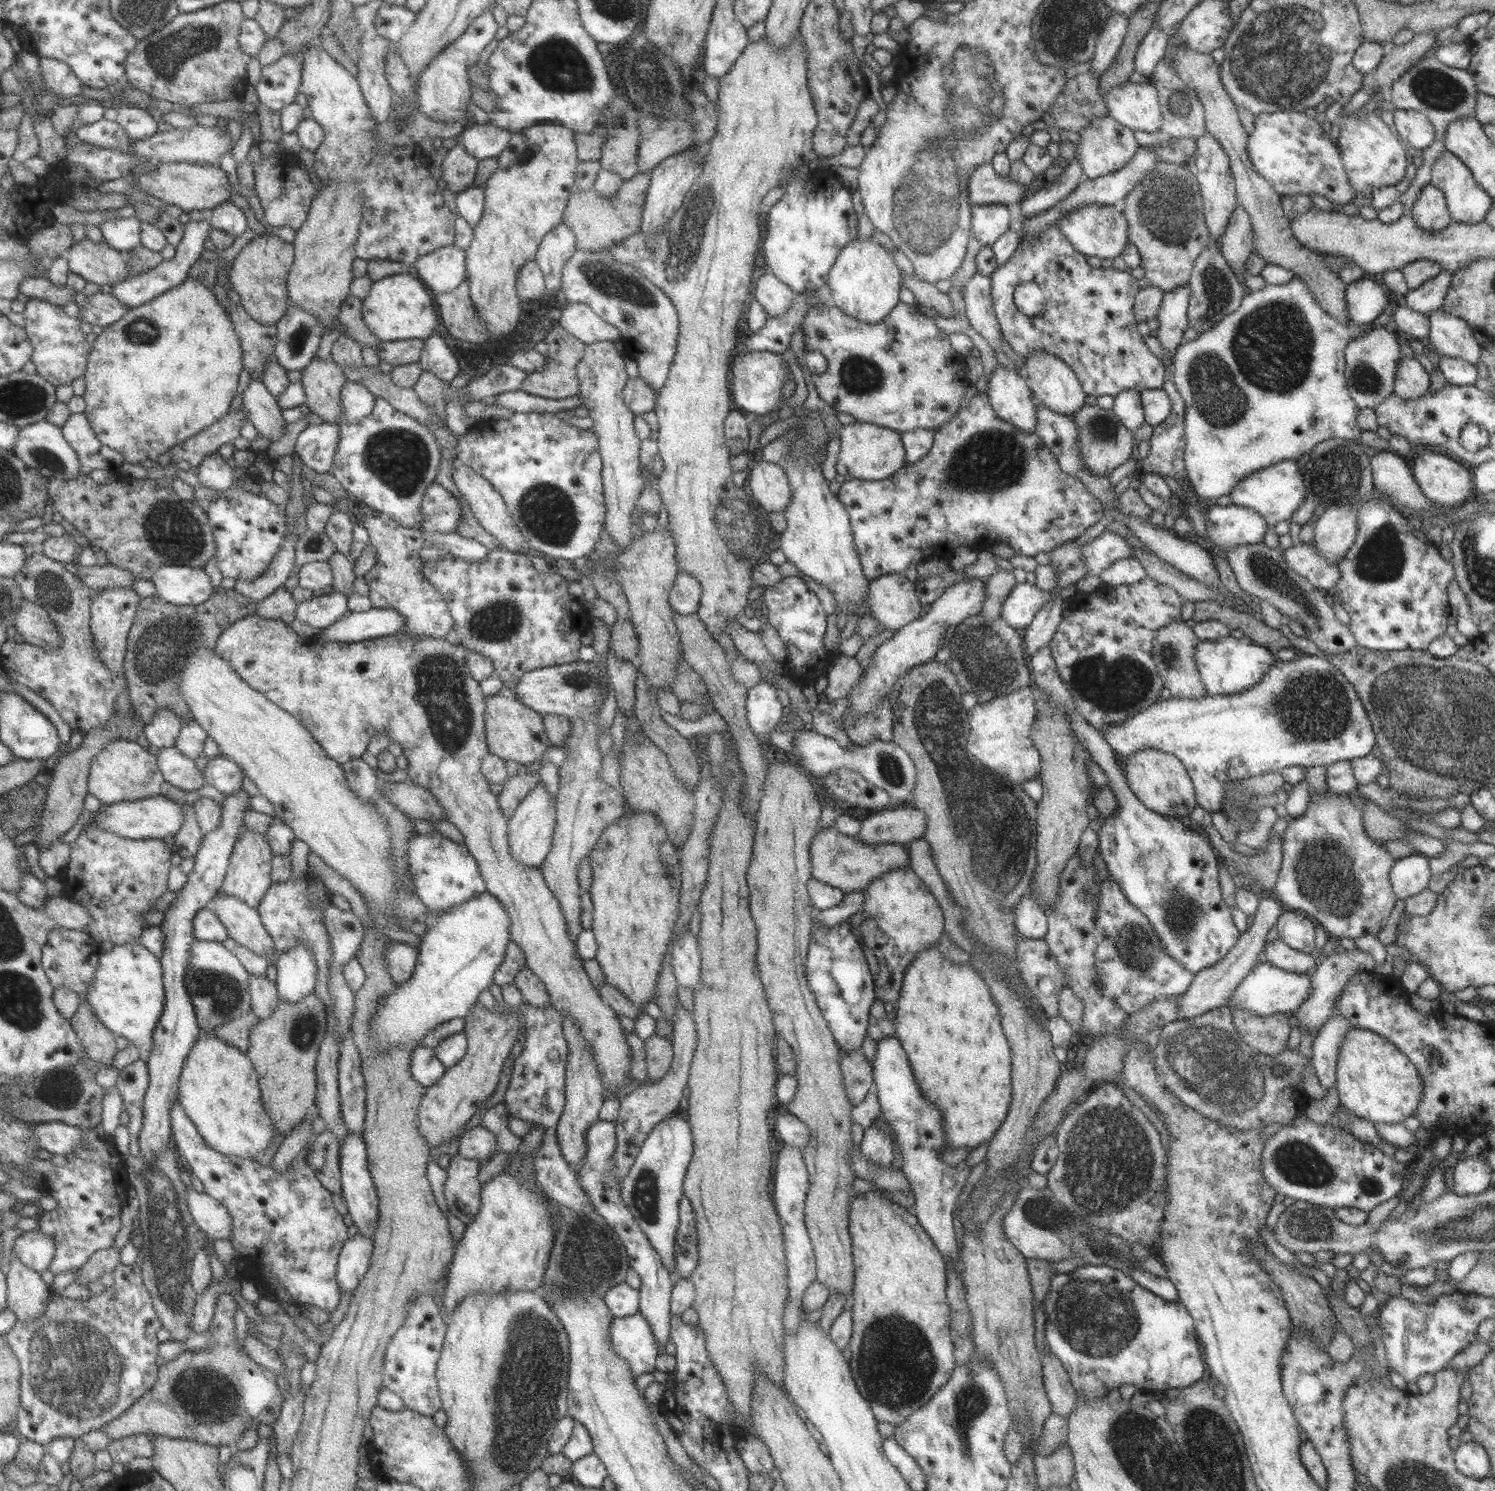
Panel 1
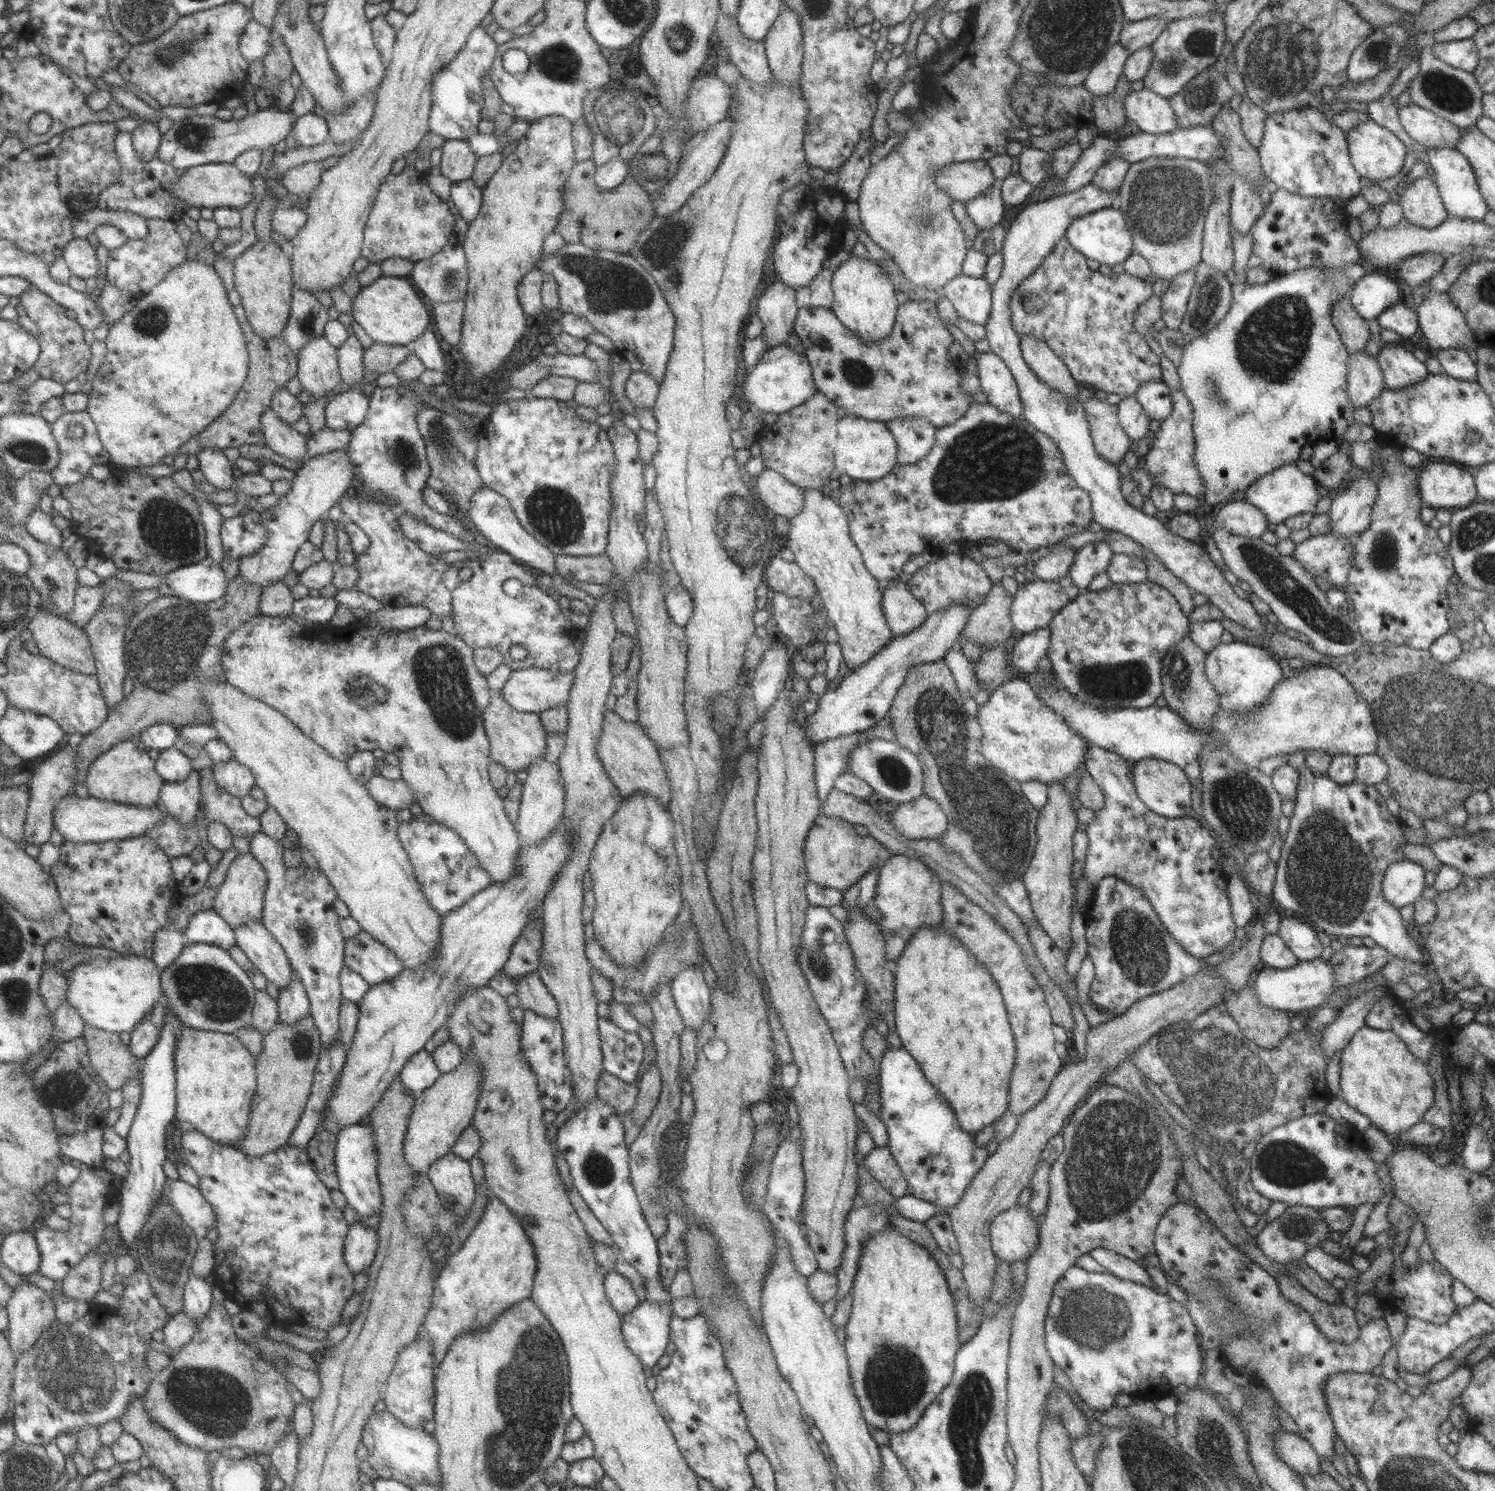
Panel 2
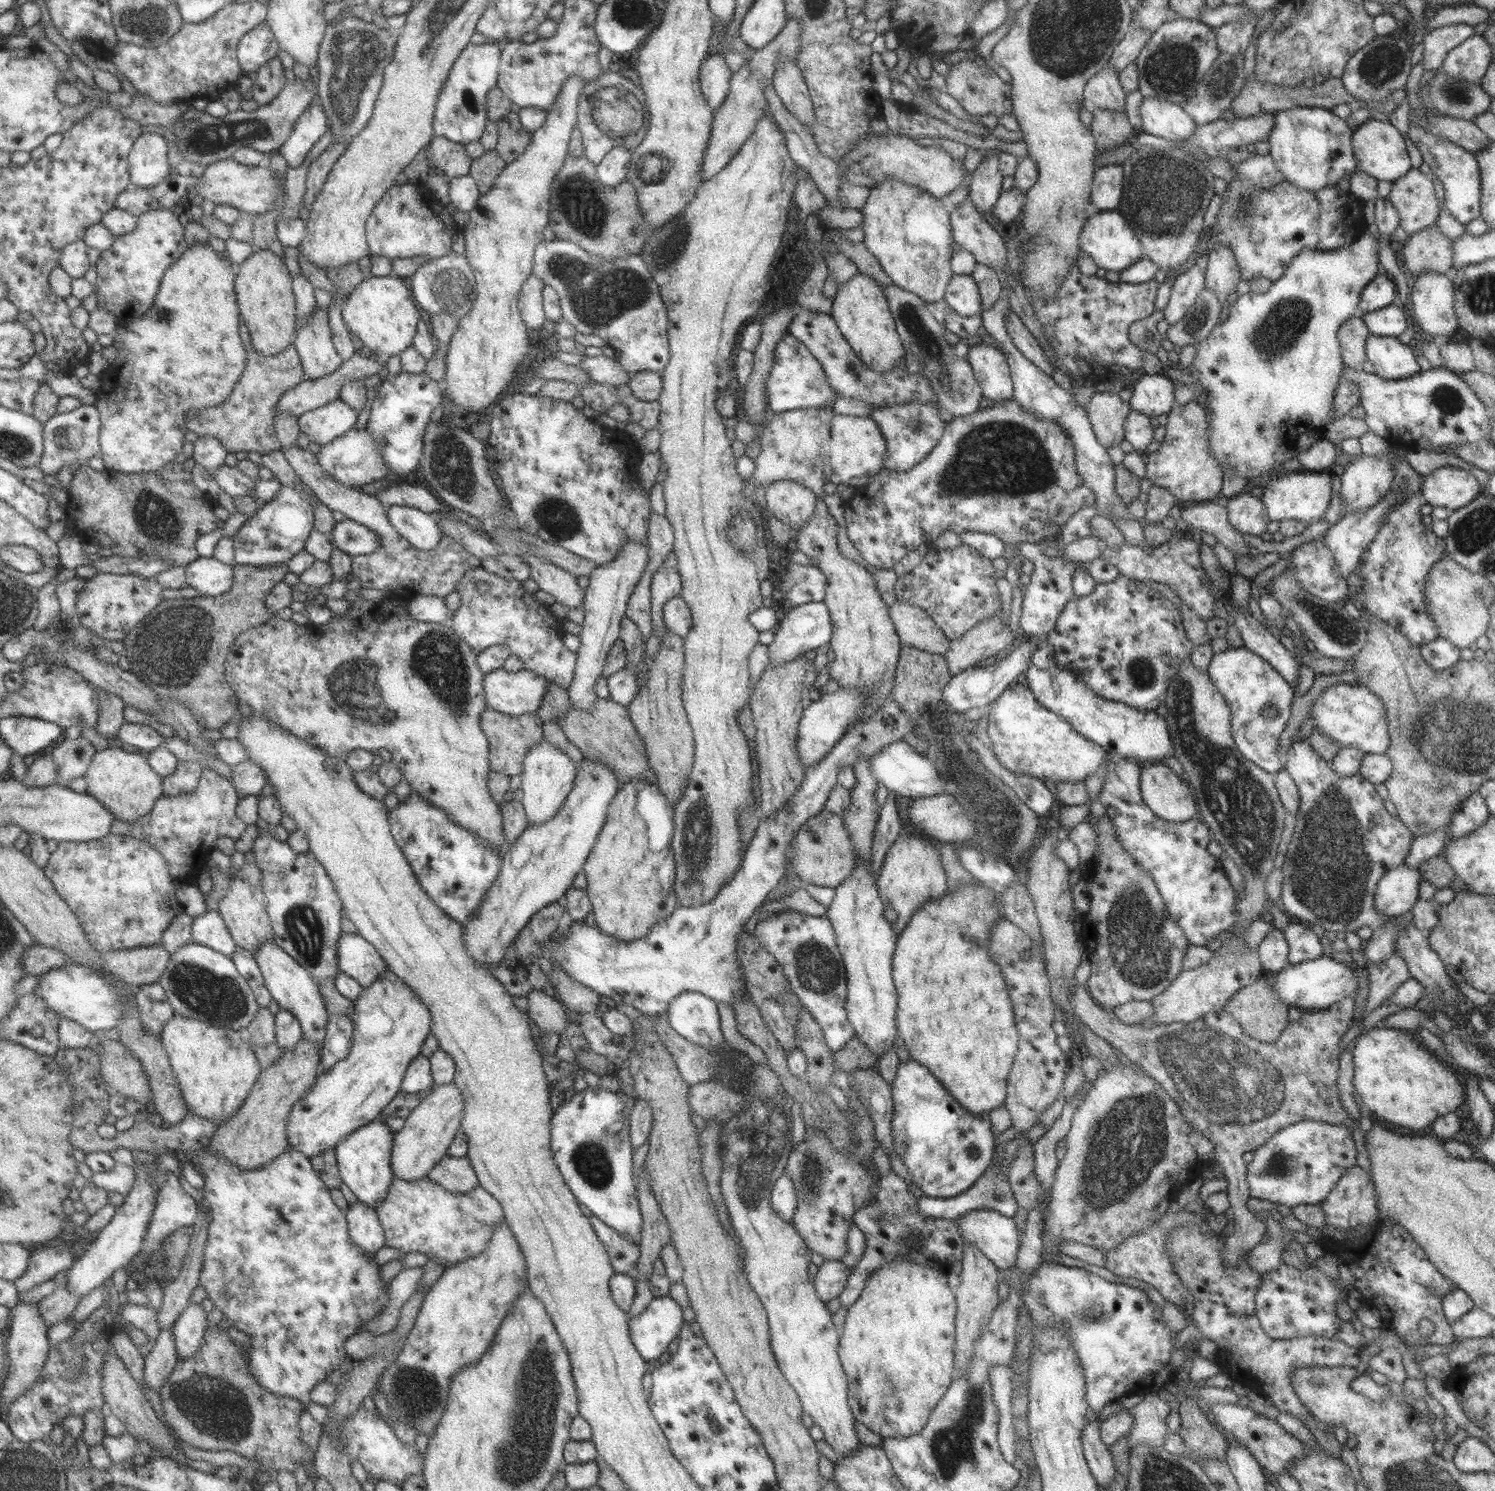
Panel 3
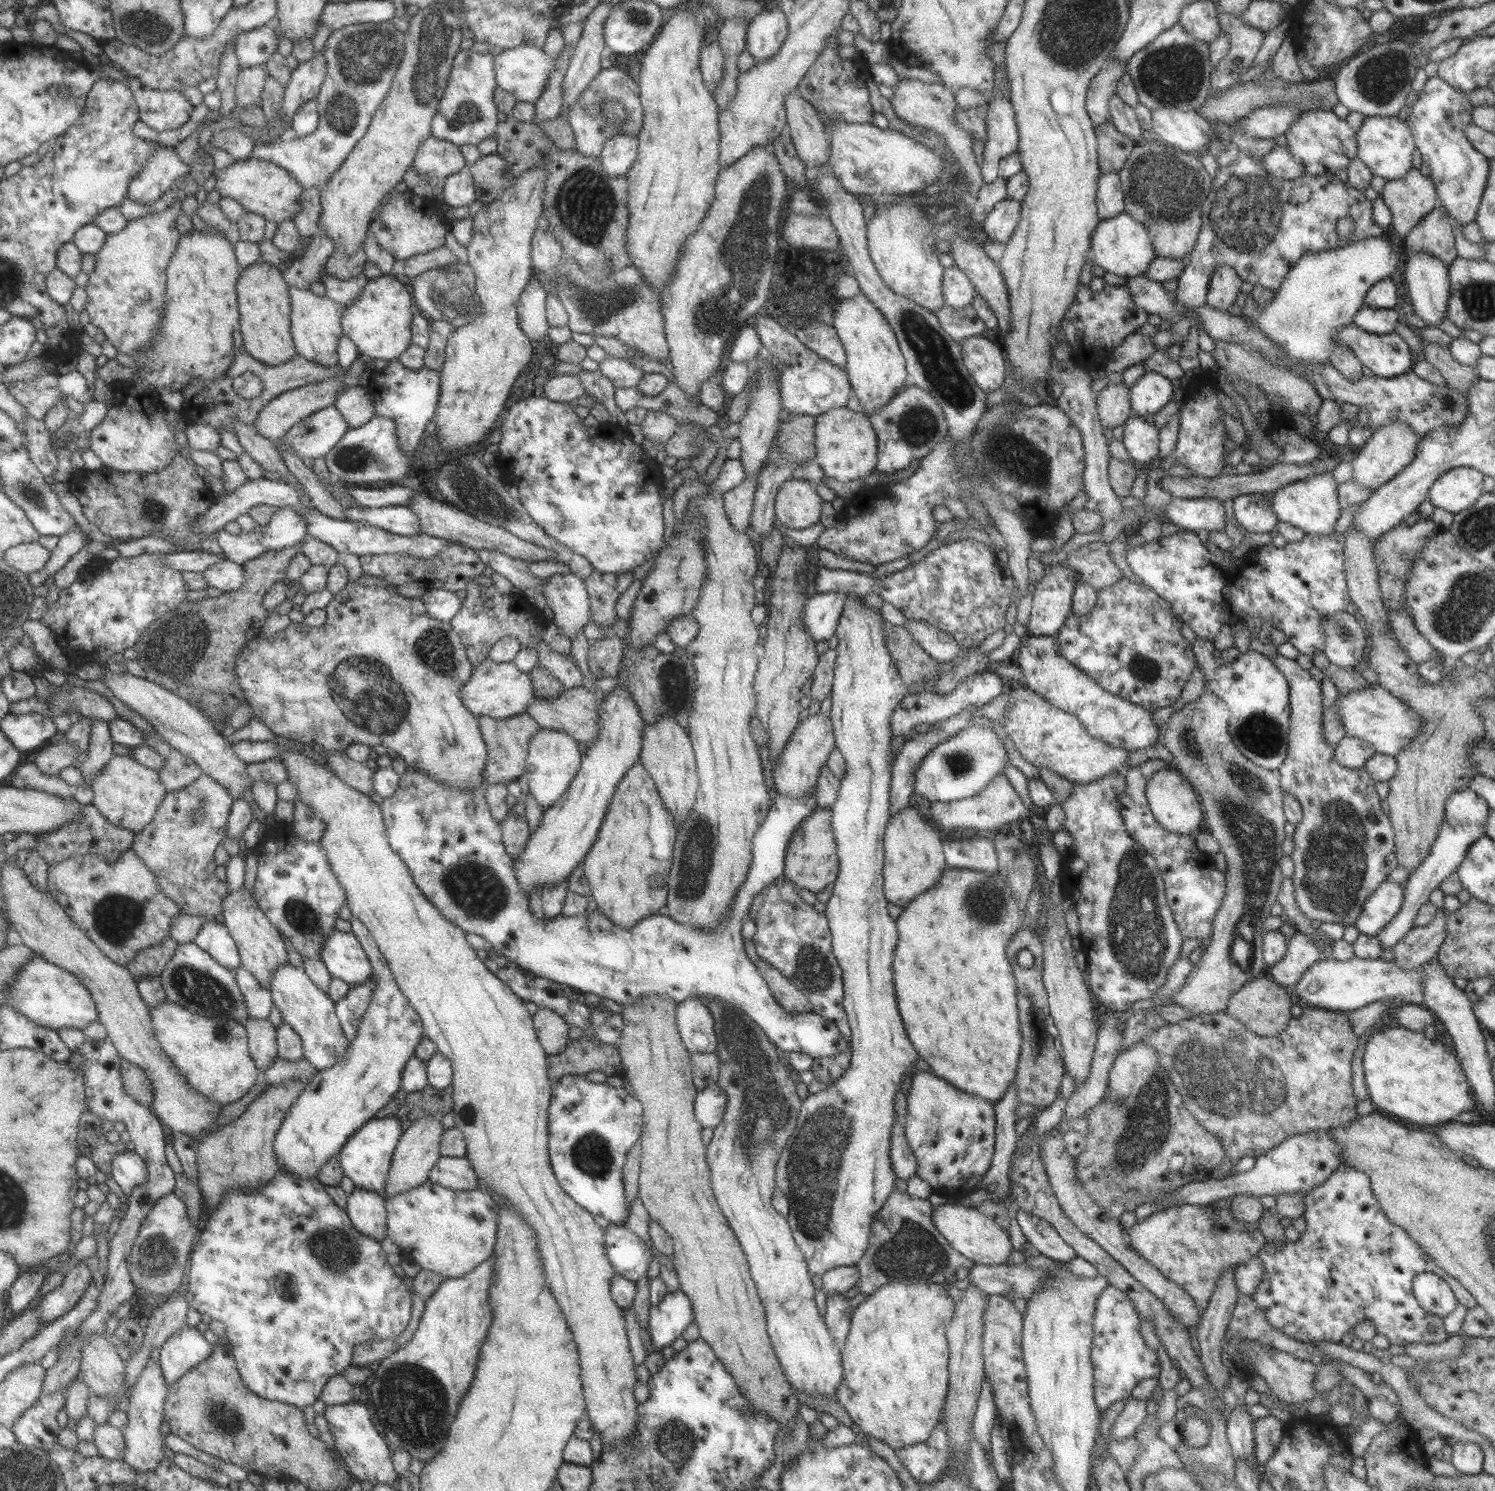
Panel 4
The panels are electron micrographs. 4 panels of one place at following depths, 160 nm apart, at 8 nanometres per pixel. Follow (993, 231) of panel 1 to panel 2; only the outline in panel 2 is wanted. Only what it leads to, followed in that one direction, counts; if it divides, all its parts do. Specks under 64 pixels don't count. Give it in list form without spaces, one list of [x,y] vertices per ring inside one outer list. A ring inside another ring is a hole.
[[[999,182],[981,192],[981,196],[969,200],[964,206],[967,217],[979,230],[987,231],[996,224],[1003,224],[1005,204],[1000,196]]]

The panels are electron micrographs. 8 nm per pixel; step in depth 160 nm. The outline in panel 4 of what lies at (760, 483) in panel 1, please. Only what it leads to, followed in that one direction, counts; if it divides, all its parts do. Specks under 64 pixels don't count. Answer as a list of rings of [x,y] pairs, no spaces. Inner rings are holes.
[[[789,479],[777,489],[774,498],[774,513],[776,520],[787,528],[807,528],[819,522],[823,501],[817,495],[815,486],[806,480]]]

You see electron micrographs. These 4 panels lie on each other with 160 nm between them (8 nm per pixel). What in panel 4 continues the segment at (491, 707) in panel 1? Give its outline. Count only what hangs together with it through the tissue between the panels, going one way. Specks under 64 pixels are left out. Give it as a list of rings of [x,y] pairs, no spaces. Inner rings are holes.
[[[525,712],[509,718],[495,720],[488,716],[478,717],[479,732],[487,748],[487,761],[482,770],[482,779],[486,784],[505,784],[515,781],[524,774],[528,743],[540,726]]]

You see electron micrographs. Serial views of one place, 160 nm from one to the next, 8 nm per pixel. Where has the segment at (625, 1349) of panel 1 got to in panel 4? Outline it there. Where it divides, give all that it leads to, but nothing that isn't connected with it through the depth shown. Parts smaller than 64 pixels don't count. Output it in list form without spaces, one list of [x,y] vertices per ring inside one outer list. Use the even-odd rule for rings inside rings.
[[[679,1288],[668,1291],[656,1305],[651,1305],[647,1320],[647,1335],[652,1338],[656,1350],[669,1346],[694,1320],[689,1297]]]

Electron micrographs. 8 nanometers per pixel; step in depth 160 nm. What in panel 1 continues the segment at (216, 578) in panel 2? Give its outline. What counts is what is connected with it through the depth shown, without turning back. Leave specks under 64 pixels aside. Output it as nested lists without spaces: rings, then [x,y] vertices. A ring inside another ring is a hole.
[[[160,566],[152,573],[156,596],[176,606],[196,606],[211,596],[212,584],[202,567]]]

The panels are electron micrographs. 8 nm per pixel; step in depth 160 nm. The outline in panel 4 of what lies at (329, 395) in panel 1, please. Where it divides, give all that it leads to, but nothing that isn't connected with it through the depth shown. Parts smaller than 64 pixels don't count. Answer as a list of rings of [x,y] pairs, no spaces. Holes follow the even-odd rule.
[[[291,285],[288,286],[288,295],[289,295],[289,300],[290,300],[290,335],[292,336],[292,341],[293,341],[293,344],[294,344],[294,349],[296,350],[296,354],[299,355],[299,356],[302,356],[303,358],[306,358],[307,360],[311,360],[311,362],[314,362],[314,363],[317,363],[317,364],[322,364],[323,367],[328,367],[329,365],[335,365],[336,362],[338,361],[338,356],[337,356],[337,353],[336,353],[337,343],[338,343],[338,340],[340,338],[342,338],[342,326],[340,325],[340,320],[341,320],[341,317],[342,317],[342,312],[345,310],[346,306],[348,306],[348,305],[350,306],[350,303],[353,303],[356,300],[358,300],[358,296],[354,296],[350,300],[349,304],[347,304],[347,303],[341,304],[341,303],[336,303],[334,300],[331,300],[327,295],[317,296],[317,294],[313,294],[313,292],[309,291],[309,289],[300,289],[300,288],[291,286]]]

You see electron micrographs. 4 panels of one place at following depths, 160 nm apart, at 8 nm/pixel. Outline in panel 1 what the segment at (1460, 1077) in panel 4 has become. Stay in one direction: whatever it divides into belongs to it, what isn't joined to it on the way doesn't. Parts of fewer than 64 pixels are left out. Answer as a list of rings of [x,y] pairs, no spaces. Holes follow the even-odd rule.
[[[1350,1028],[1343,1037],[1336,1060],[1335,1089],[1340,1105],[1373,1124],[1403,1123],[1407,1117],[1413,1117],[1415,1108],[1423,1097],[1422,1078],[1414,1064],[1384,1036],[1360,1028]]]

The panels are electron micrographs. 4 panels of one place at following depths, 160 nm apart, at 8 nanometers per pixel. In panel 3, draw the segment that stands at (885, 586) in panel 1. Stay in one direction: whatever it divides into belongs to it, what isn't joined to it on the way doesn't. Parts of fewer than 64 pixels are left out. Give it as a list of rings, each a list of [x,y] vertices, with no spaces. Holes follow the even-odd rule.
[[[895,602],[887,610],[895,635],[901,644],[941,657],[945,655],[950,641],[935,627],[933,620],[921,608]]]

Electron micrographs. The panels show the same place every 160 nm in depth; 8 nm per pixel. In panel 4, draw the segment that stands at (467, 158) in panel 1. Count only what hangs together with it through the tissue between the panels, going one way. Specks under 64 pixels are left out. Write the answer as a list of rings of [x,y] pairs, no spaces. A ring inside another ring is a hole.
[[[429,136],[417,147],[412,167],[416,175],[433,183],[437,178],[443,180],[459,172],[466,165],[460,147]]]

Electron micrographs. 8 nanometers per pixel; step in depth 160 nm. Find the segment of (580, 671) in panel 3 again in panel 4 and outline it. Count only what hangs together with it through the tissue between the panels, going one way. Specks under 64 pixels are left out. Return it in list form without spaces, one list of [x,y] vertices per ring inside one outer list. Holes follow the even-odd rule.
[[[593,571],[585,580],[590,621],[604,629],[607,636],[617,620],[616,598],[633,582],[632,572],[605,574]]]

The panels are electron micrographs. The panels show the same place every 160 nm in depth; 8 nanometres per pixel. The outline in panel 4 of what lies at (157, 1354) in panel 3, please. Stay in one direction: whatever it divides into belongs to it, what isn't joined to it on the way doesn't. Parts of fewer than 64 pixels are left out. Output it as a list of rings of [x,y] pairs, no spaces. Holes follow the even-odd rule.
[[[150,1358],[145,1369],[137,1379],[136,1385],[129,1394],[129,1405],[126,1408],[129,1415],[129,1422],[124,1430],[126,1438],[126,1458],[125,1460],[137,1469],[137,1472],[154,1472],[159,1466],[163,1455],[163,1438],[159,1433],[161,1419],[164,1418],[164,1400],[167,1396],[167,1386],[163,1380],[161,1366],[154,1363]]]

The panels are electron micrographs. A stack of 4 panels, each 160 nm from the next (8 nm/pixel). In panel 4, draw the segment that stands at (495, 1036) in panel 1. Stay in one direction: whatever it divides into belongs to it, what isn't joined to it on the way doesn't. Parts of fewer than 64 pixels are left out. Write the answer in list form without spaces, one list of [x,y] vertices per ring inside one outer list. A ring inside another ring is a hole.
[[[441,1112],[433,1113],[429,1117],[421,1117],[413,1121],[410,1126],[401,1133],[397,1147],[393,1150],[391,1156],[391,1167],[383,1183],[383,1196],[395,1196],[399,1192],[407,1192],[420,1184],[427,1182],[430,1169],[437,1163],[441,1154],[439,1153],[439,1141],[443,1128],[441,1126]]]

